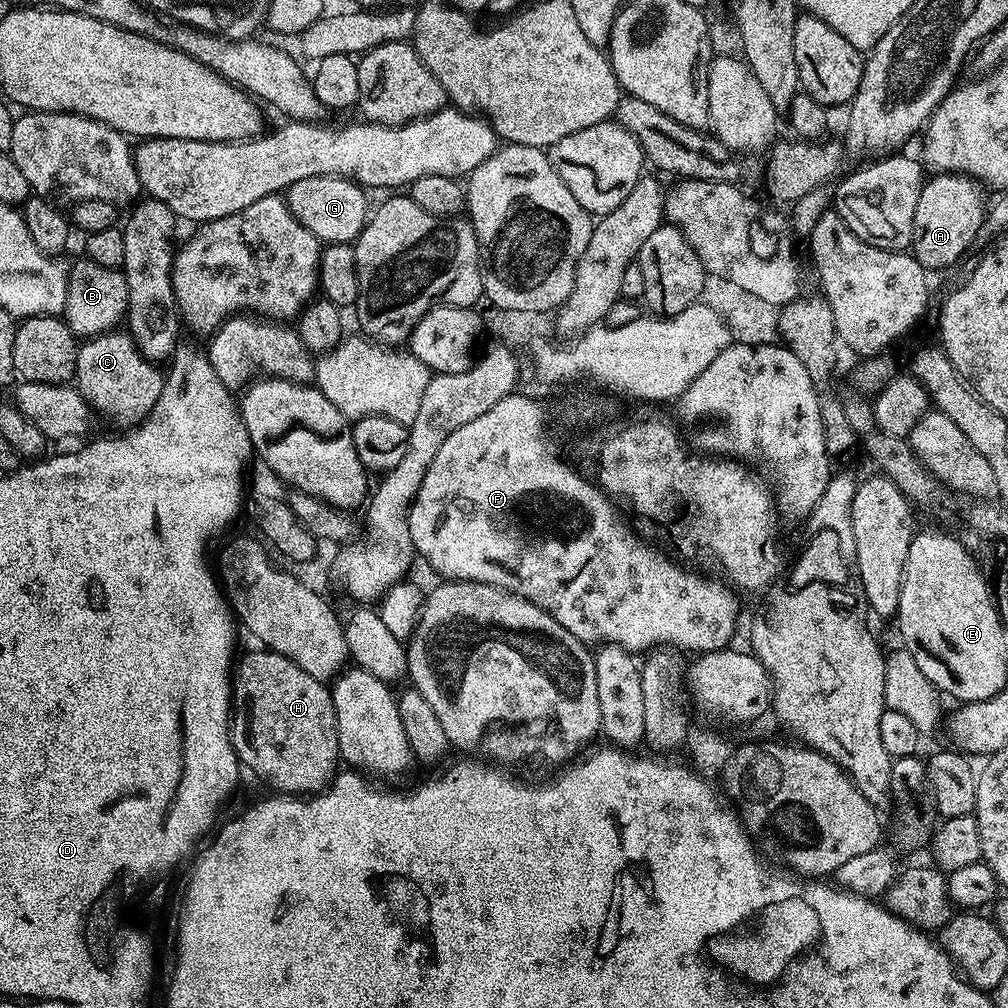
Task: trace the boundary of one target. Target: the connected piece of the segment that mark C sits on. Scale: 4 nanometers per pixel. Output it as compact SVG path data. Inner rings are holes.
M111 330L98 336L89 337L78 348L74 384L75 387L80 389L84 399L99 415L101 412L102 415L109 416L116 424L136 426L152 411L164 389L165 373L163 371L159 372L156 368L159 367L141 354L139 347L127 331Z

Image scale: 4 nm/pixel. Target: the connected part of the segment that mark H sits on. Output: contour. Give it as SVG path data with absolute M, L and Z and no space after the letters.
M271 650L239 657L234 672L232 745L245 769L257 772L280 794L323 792L341 763L336 715L329 685Z

